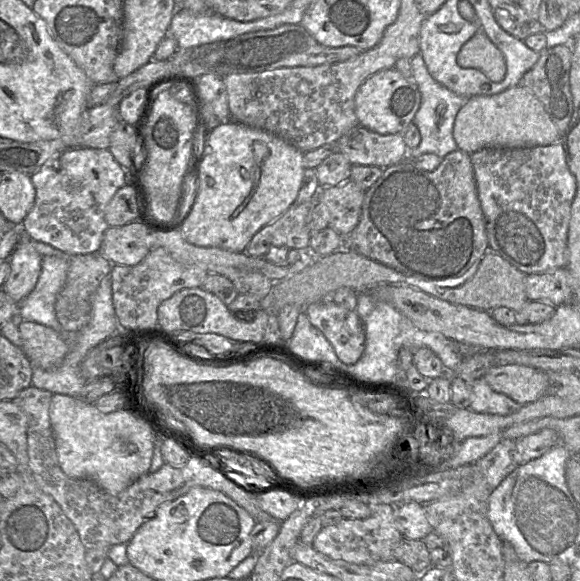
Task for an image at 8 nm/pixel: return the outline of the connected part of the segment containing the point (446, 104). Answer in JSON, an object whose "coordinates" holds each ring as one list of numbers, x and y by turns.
{"coordinates":[[420,53,411,58,410,63,412,79,421,93,420,107,413,119,413,123,419,129,421,141,417,147,408,150,407,155,417,157,421,154,433,153,444,158,447,154,458,149,453,137,454,121,457,113,465,105,468,98,457,95,433,79]]}

